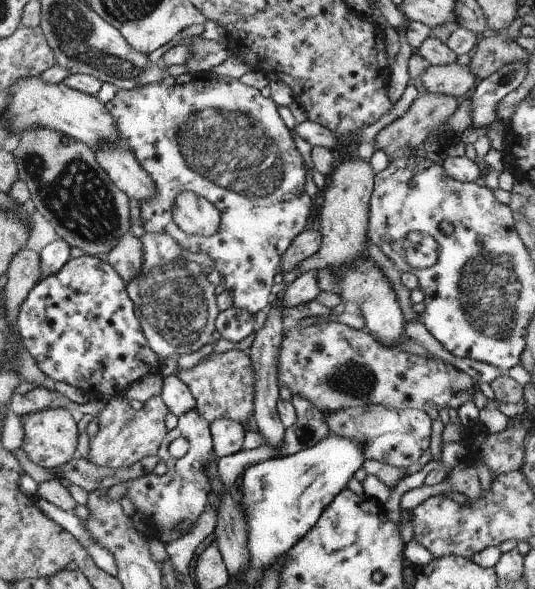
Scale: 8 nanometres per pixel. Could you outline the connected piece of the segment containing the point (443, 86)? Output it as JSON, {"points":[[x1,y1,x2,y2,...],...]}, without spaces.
{"points":[[458,63,431,65,422,73,421,80,425,92,455,96,462,100,471,94,478,79,468,65]]}

